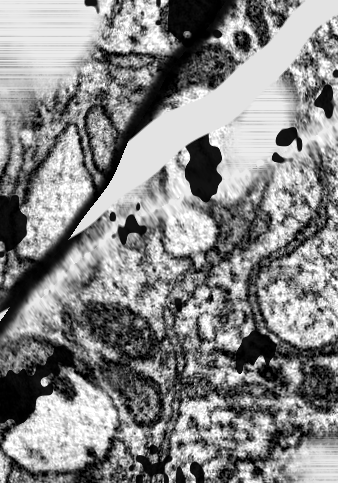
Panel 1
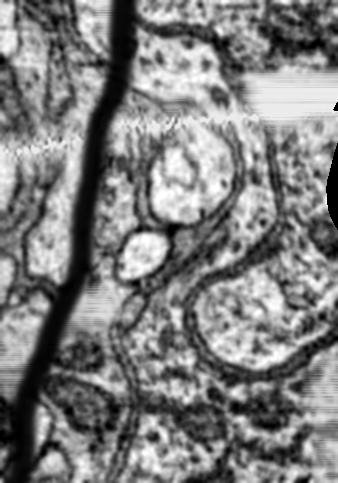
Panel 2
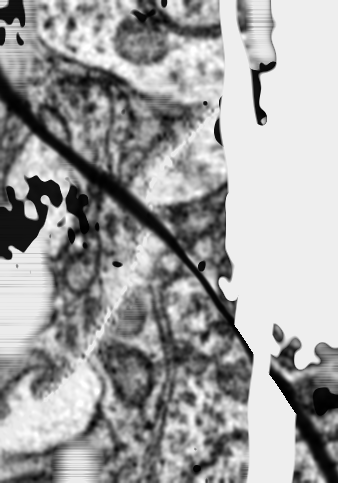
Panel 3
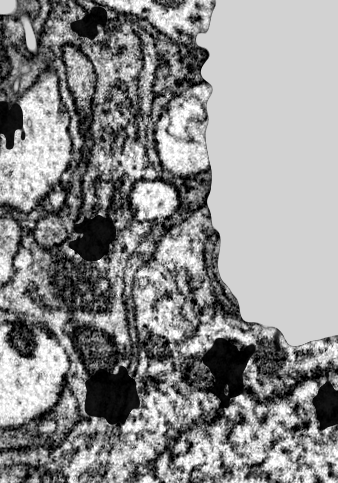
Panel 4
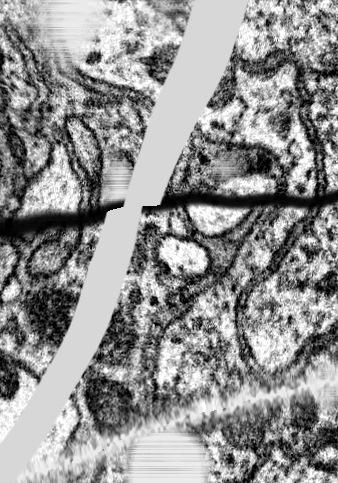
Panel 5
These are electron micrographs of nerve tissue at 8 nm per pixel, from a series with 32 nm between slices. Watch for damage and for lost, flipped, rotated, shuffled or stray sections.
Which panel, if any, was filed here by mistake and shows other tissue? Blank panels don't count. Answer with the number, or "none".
none

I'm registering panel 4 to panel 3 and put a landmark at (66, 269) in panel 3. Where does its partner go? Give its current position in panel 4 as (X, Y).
(37, 228)

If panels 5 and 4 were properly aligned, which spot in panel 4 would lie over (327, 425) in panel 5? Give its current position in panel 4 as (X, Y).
(294, 368)

